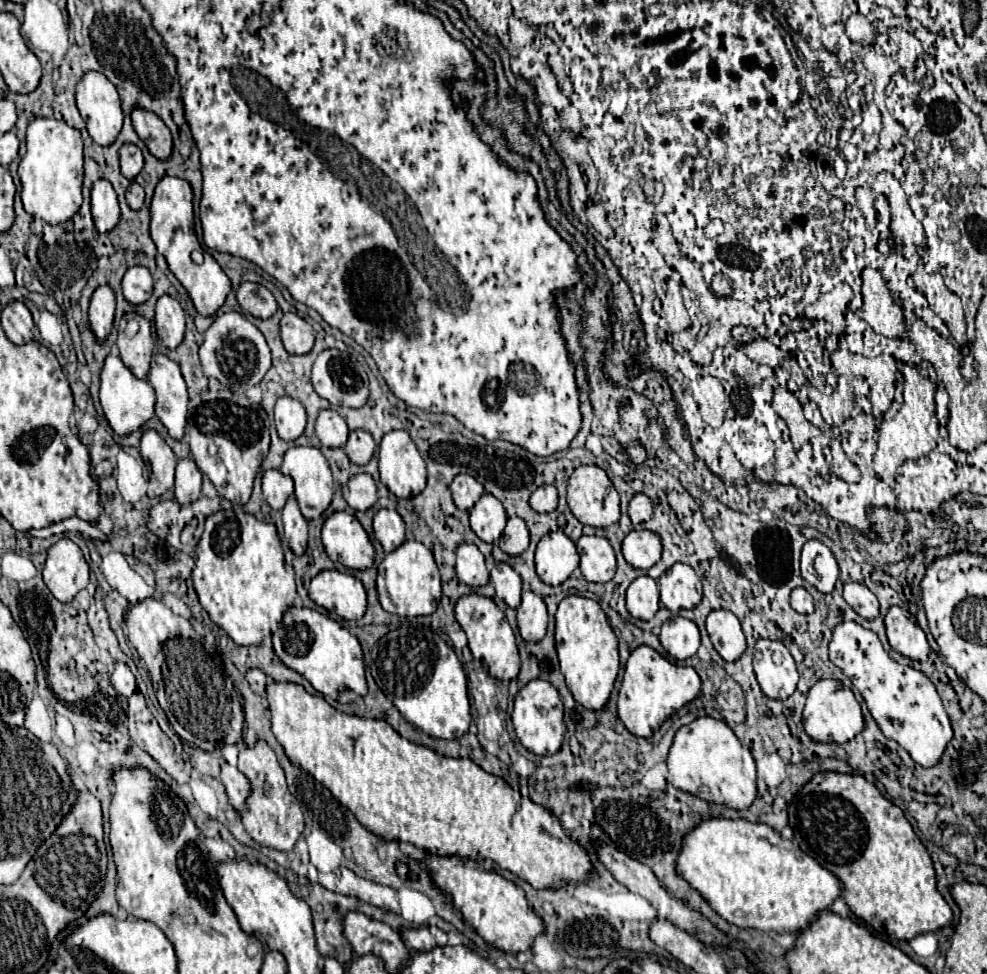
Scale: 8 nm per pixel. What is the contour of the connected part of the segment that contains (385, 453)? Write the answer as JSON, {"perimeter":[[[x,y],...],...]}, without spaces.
{"perimeter":[[[406,431],[384,435],[378,451],[380,481],[400,499],[410,499],[426,487],[426,463]]]}

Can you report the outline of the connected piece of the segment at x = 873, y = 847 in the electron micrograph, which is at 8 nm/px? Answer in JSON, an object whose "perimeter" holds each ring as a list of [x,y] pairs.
{"perimeter":[[[816,773],[790,805],[790,827],[794,829],[794,843],[844,883],[842,897],[846,905],[878,935],[892,941],[910,941],[916,935],[938,931],[952,921],[954,913],[936,889],[936,873],[926,847],[916,837],[902,809],[884,799],[862,775]]]}

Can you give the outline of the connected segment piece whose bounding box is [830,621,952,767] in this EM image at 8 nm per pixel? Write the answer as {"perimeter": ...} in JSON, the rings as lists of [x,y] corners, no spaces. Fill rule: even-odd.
{"perimeter":[[[844,621],[834,629],[830,661],[840,667],[860,691],[870,715],[888,739],[894,739],[900,747],[904,747],[922,767],[934,767],[940,761],[948,741],[952,739],[952,727],[938,691],[924,673],[896,663],[884,651],[876,633],[854,621]]]}

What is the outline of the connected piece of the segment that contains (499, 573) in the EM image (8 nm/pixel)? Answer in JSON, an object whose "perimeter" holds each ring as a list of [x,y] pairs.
{"perimeter":[[[506,563],[494,565],[490,571],[490,581],[496,587],[496,597],[504,599],[508,607],[516,609],[520,605],[522,579],[510,565],[506,565]]]}

